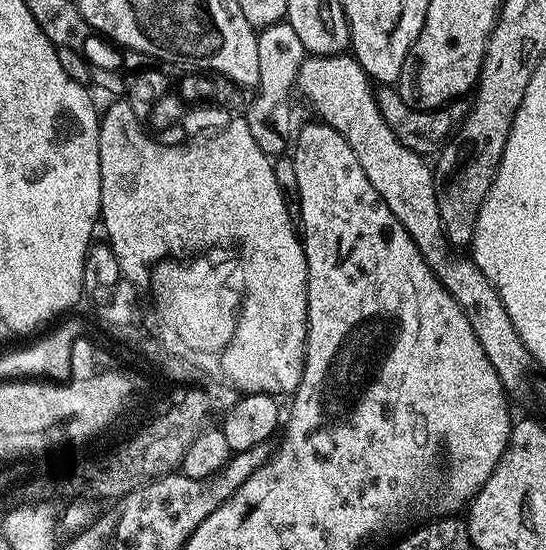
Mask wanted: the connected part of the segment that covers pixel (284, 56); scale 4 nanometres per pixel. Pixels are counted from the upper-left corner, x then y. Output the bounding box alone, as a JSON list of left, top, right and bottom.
[243,22,306,158]

